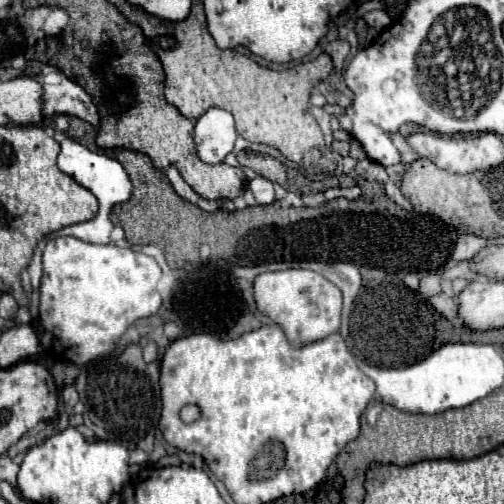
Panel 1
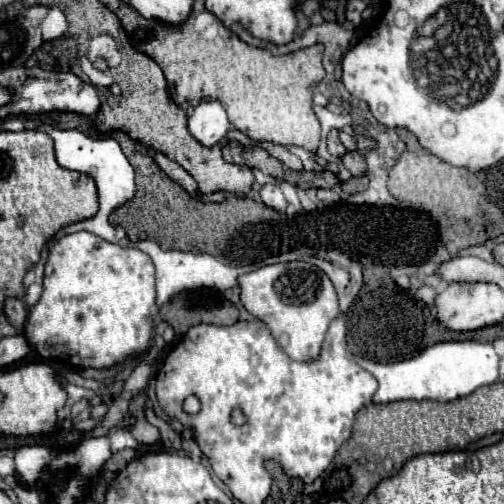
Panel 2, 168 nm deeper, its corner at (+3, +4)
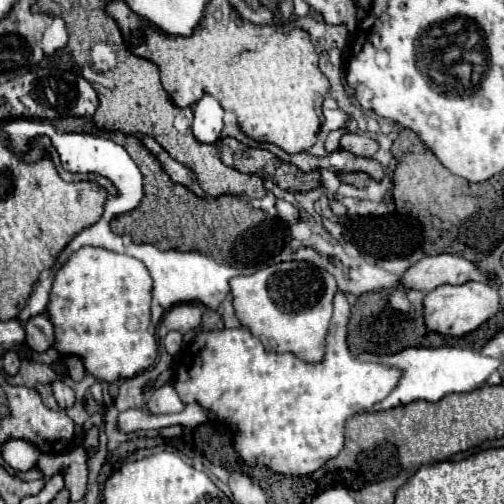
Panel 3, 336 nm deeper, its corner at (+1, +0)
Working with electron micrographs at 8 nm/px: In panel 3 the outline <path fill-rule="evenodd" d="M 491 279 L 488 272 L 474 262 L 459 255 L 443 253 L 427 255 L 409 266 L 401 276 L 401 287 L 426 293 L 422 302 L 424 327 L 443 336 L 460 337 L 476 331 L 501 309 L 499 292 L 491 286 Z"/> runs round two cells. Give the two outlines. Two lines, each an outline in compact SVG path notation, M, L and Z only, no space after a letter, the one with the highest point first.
M443 253L427 255L413 266L409 266L401 276L401 287L426 293L443 284L489 282L491 279L488 272L483 271L474 262L459 255Z
M469 281L465 284L443 284L426 292L423 298L425 308L424 327L443 336L464 336L476 331L481 324L492 318L500 309L500 297L490 282Z

